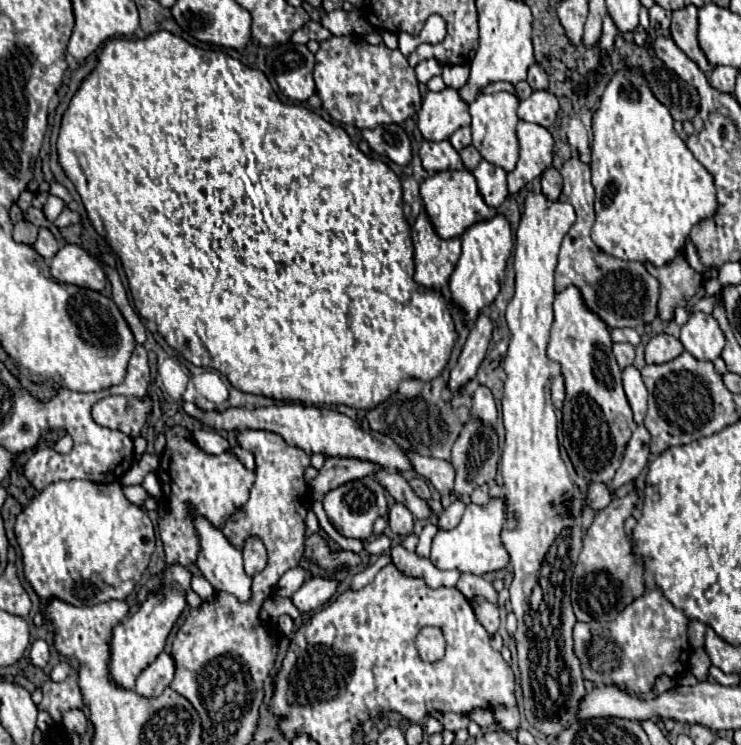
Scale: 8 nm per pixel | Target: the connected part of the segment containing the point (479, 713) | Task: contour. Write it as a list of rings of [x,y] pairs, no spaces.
[[[489,709],[475,710],[468,715],[471,721],[477,723],[481,728],[486,728],[494,723],[492,712]]]

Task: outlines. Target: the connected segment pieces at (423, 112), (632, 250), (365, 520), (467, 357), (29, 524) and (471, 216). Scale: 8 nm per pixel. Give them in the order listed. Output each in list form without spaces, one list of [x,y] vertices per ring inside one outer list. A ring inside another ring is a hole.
[[[448,87],[448,89],[438,91],[438,93],[430,91],[424,97],[422,109],[418,111],[418,129],[426,141],[446,141],[446,139],[450,139],[450,135],[456,129],[460,129],[464,125],[470,125],[470,113],[468,113],[468,105],[462,103],[456,89]]]
[[[636,67],[616,71],[600,97],[600,107],[592,115],[592,185],[596,189],[596,223],[592,241],[612,257],[626,261],[650,261],[654,265],[670,263],[682,249],[694,223],[714,215],[716,189],[712,175],[688,151],[686,143],[674,131],[674,119],[654,93],[648,79]]]
[[[374,477],[356,479],[356,481],[344,483],[338,489],[332,489],[330,493],[326,493],[326,497],[324,497],[324,511],[326,511],[330,523],[334,525],[334,529],[340,535],[366,541],[368,537],[372,537],[374,521],[388,513],[388,503],[386,503],[386,495],[384,493],[386,493],[384,487]]]
[[[480,315],[478,321],[474,323],[474,329],[470,329],[470,335],[466,339],[466,345],[464,345],[460,357],[458,357],[456,367],[450,371],[448,389],[452,393],[462,391],[468,385],[468,381],[474,379],[474,375],[486,355],[490,337],[492,337],[492,323],[486,315]]]
[[[56,481],[50,483],[38,497],[34,497],[16,519],[16,539],[22,549],[24,575],[40,595],[42,601],[50,597],[62,599],[76,607],[92,607],[112,599],[126,599],[154,551],[154,527],[142,507],[130,503],[118,483],[92,483],[92,481]],[[130,557],[130,573],[120,573],[120,565]]]
[[[442,171],[430,175],[422,185],[420,185],[420,197],[424,203],[424,211],[434,227],[434,231],[442,239],[452,239],[460,237],[468,227],[474,223],[492,219],[496,215],[496,209],[488,207],[484,199],[478,195],[478,187],[474,183],[474,175],[470,171]]]

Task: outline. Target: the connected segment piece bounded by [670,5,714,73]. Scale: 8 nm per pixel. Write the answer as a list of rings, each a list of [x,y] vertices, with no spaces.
[[[694,5],[690,7],[684,7],[680,11],[674,11],[672,13],[672,39],[676,41],[676,45],[704,71],[704,73],[710,73],[714,69],[714,65],[708,63],[704,51],[700,49],[698,45],[698,37],[696,37],[696,31],[698,31],[698,9]]]

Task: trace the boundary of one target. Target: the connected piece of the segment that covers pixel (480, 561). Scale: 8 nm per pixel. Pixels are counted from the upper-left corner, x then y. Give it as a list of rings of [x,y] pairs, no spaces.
[[[490,499],[488,505],[470,503],[454,529],[450,531],[438,529],[436,537],[432,539],[432,553],[430,553],[432,565],[438,569],[458,569],[460,573],[474,573],[474,575],[504,569],[510,563],[510,557],[506,555],[506,549],[502,547],[500,541],[502,527],[514,527],[514,519],[510,519],[504,513],[502,499]]]

